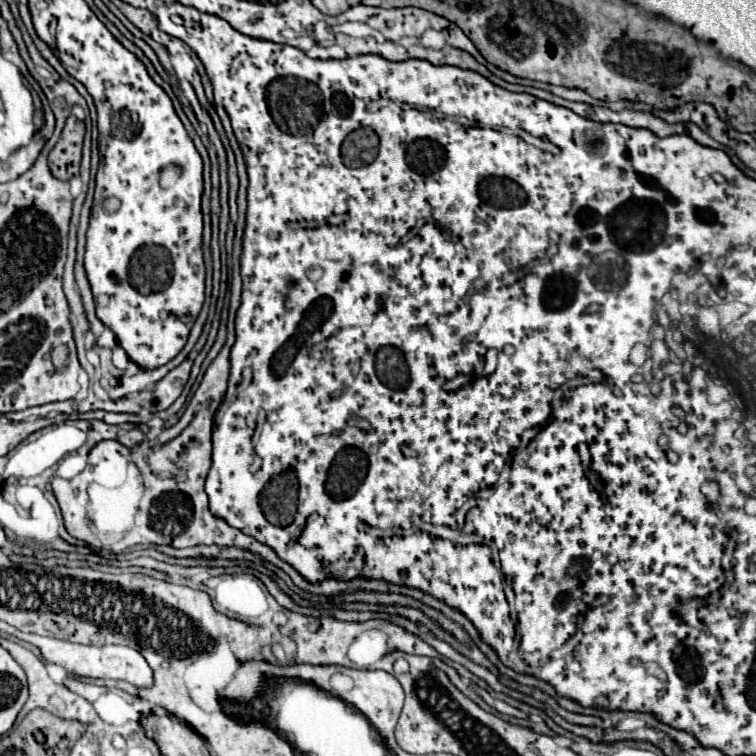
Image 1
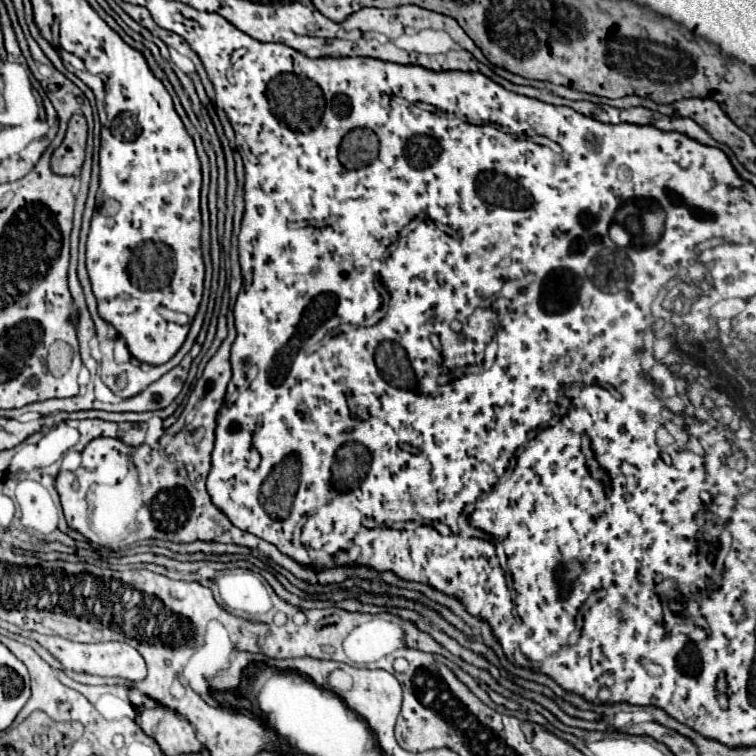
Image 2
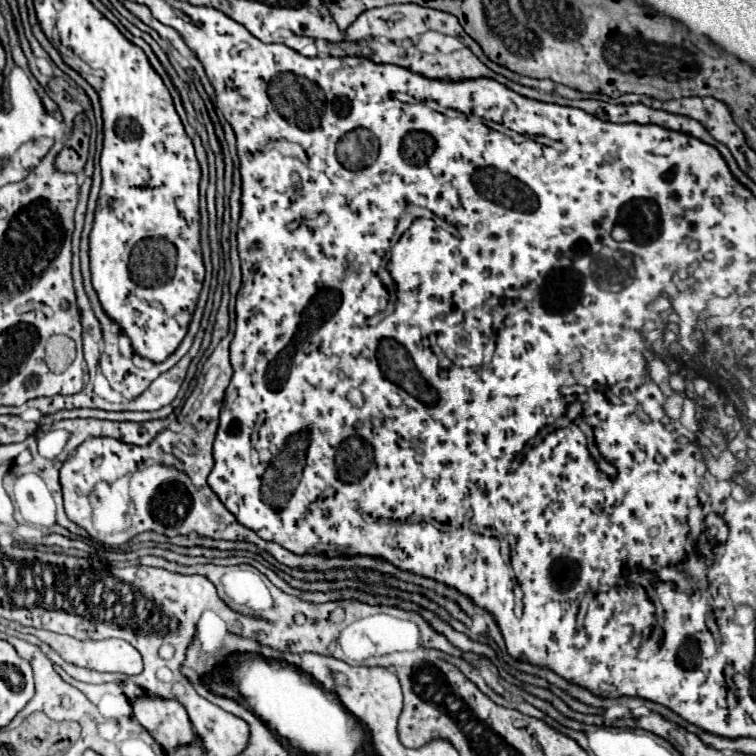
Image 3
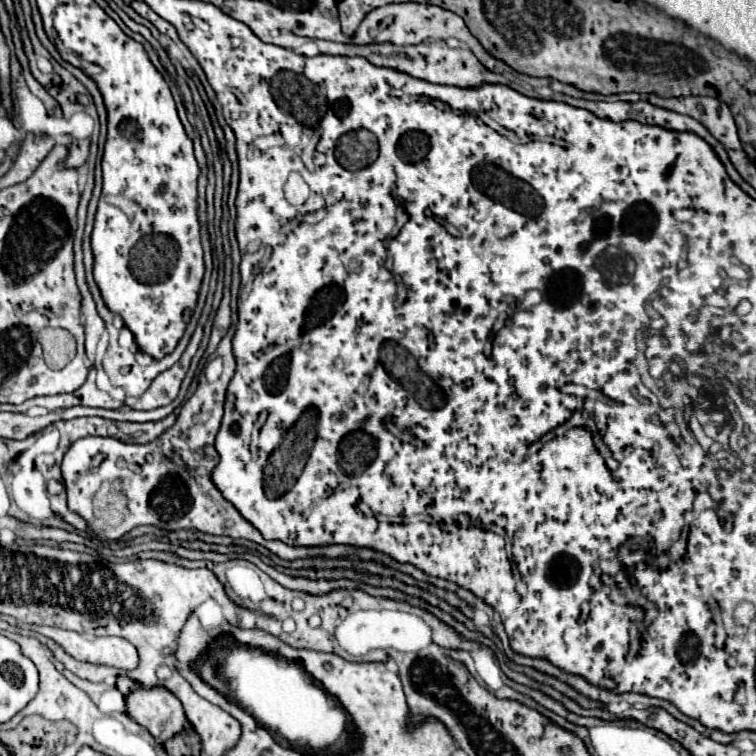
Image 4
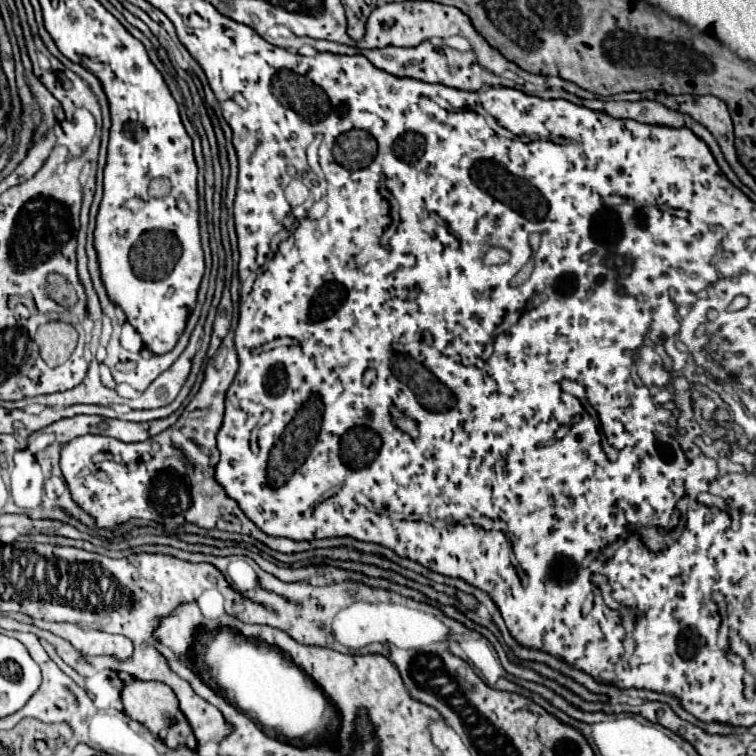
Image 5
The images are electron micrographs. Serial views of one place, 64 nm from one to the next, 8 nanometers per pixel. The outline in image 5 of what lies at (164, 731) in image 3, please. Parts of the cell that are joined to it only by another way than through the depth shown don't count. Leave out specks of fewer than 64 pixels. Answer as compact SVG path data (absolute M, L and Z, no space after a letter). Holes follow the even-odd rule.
M132 678L130 682L124 682L120 698L126 706L126 714L156 736L160 736L160 732L166 730L180 714L172 688L158 680Z

